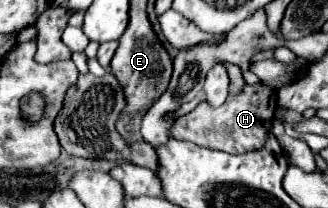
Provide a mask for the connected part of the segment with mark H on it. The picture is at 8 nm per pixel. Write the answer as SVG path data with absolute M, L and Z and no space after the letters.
M246 84L244 92L238 96L228 96L220 108L210 108L208 102L200 102L192 112L176 118L170 128L172 138L184 140L184 136L194 136L198 146L222 150L226 154L246 154L262 148L262 140L270 132L274 120L276 100L274 90L266 84L250 86Z

